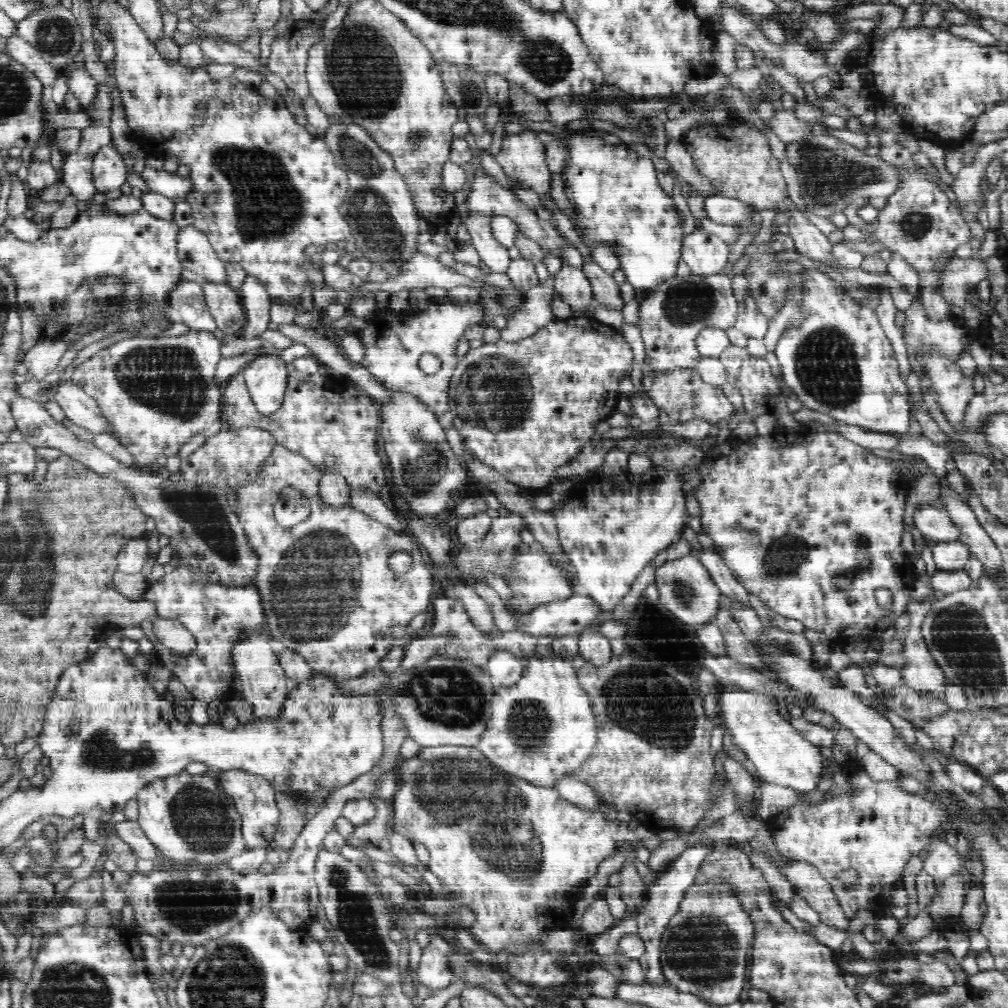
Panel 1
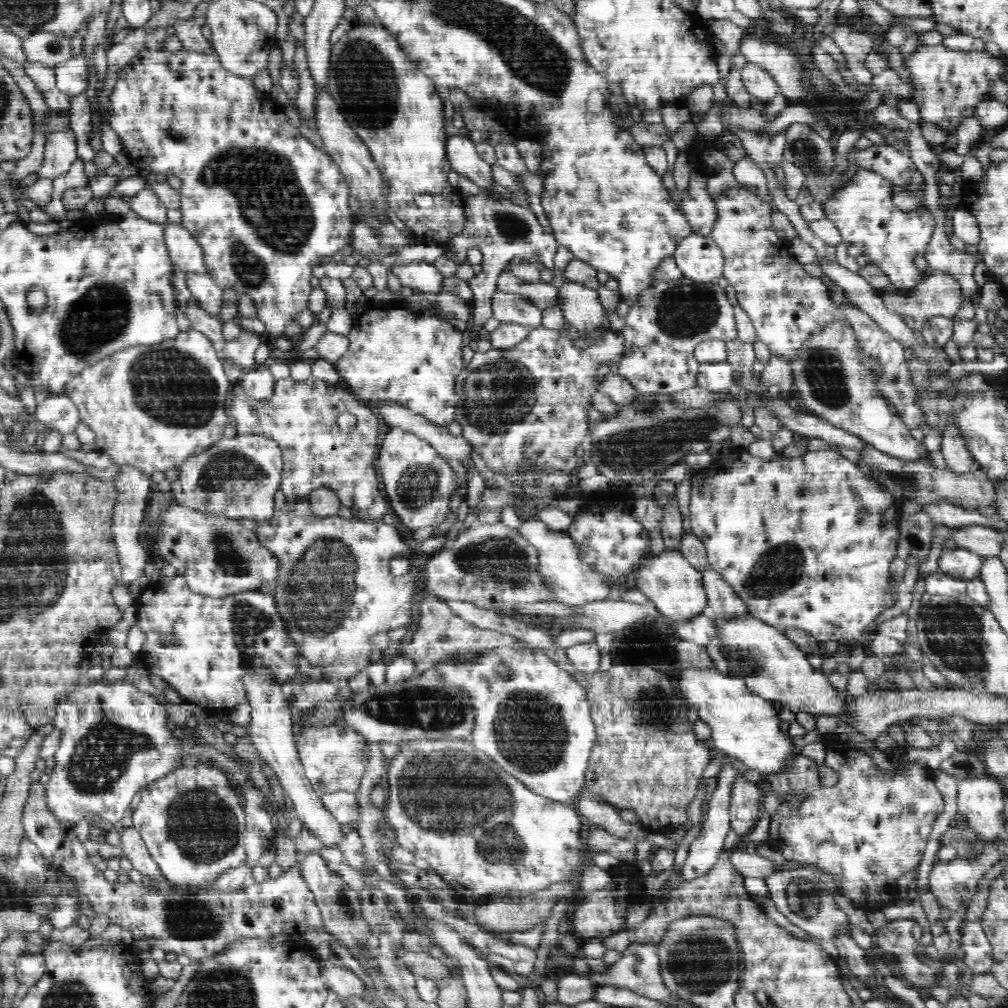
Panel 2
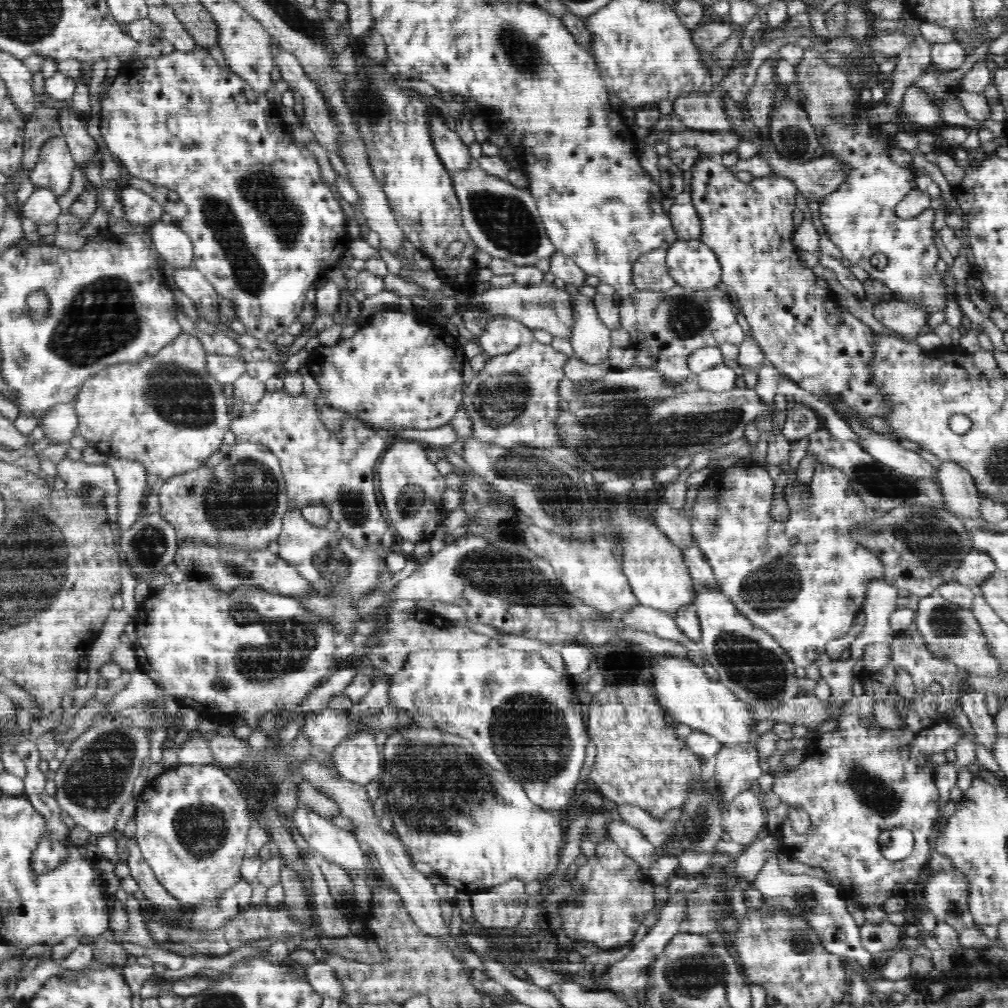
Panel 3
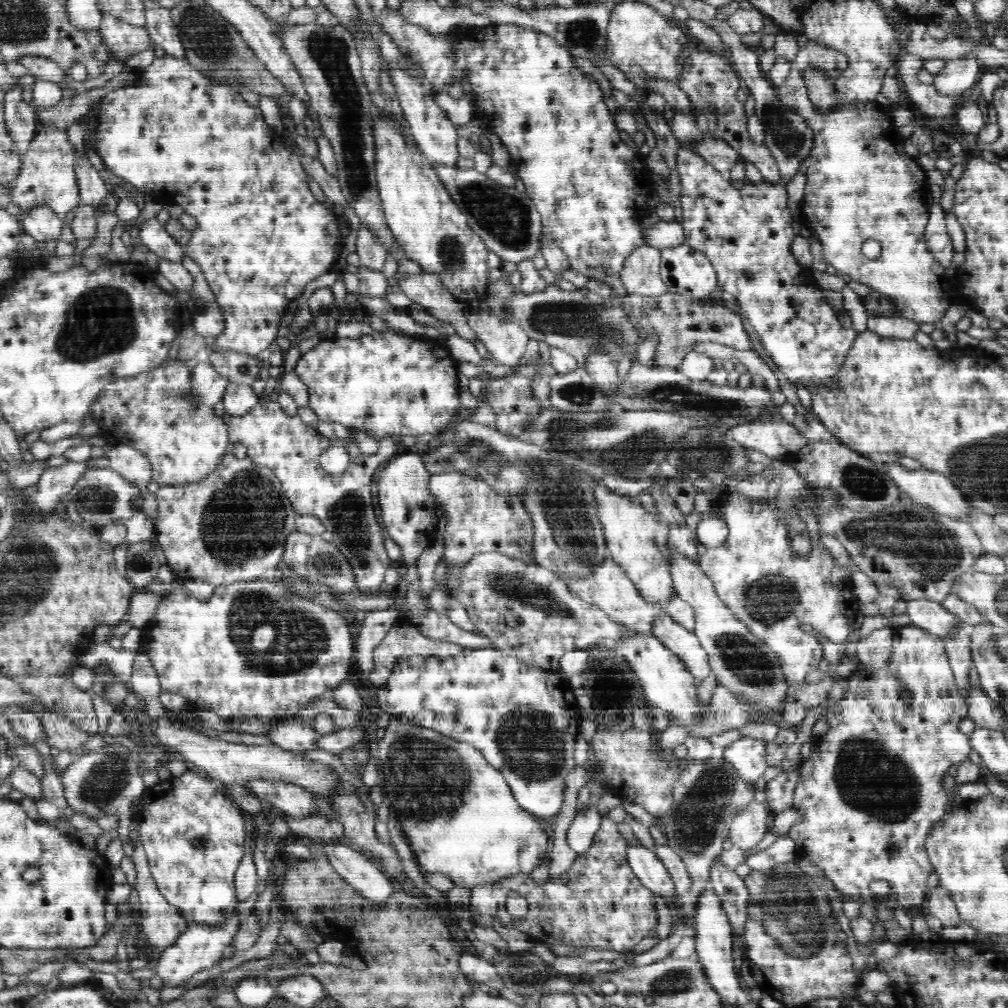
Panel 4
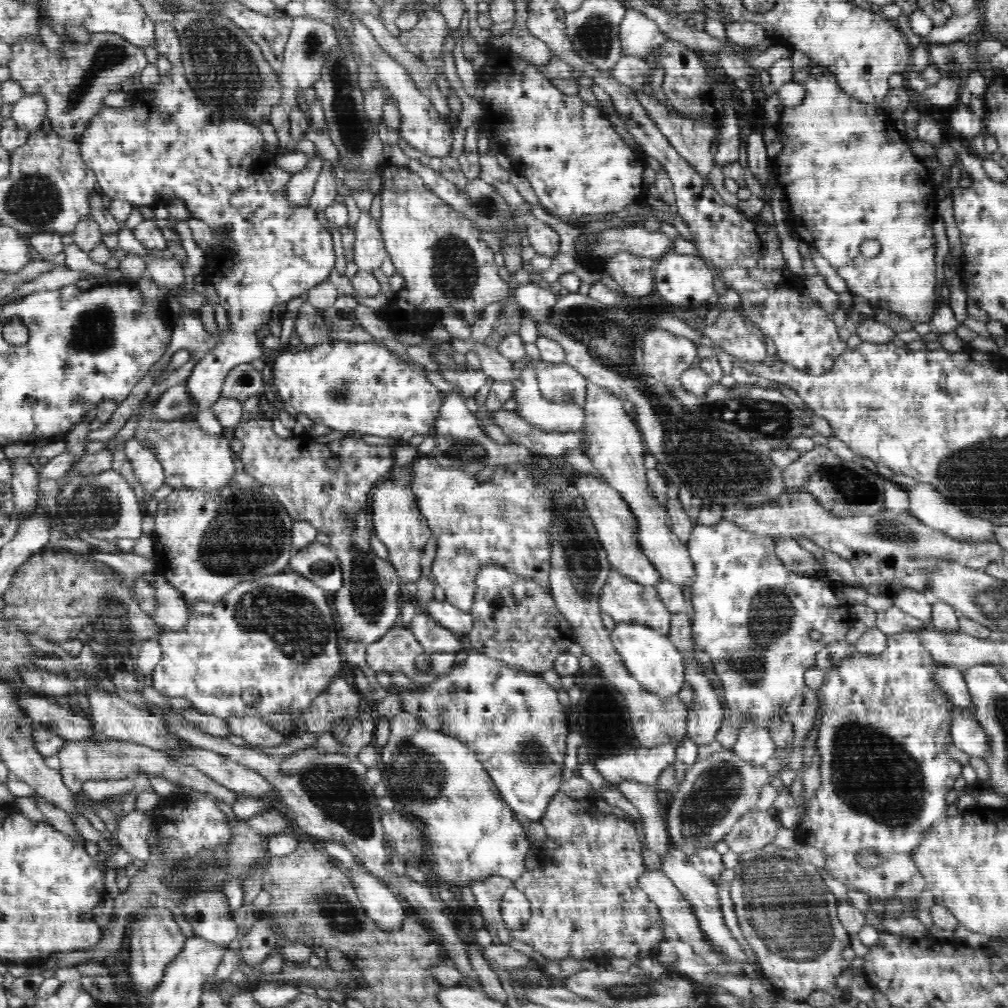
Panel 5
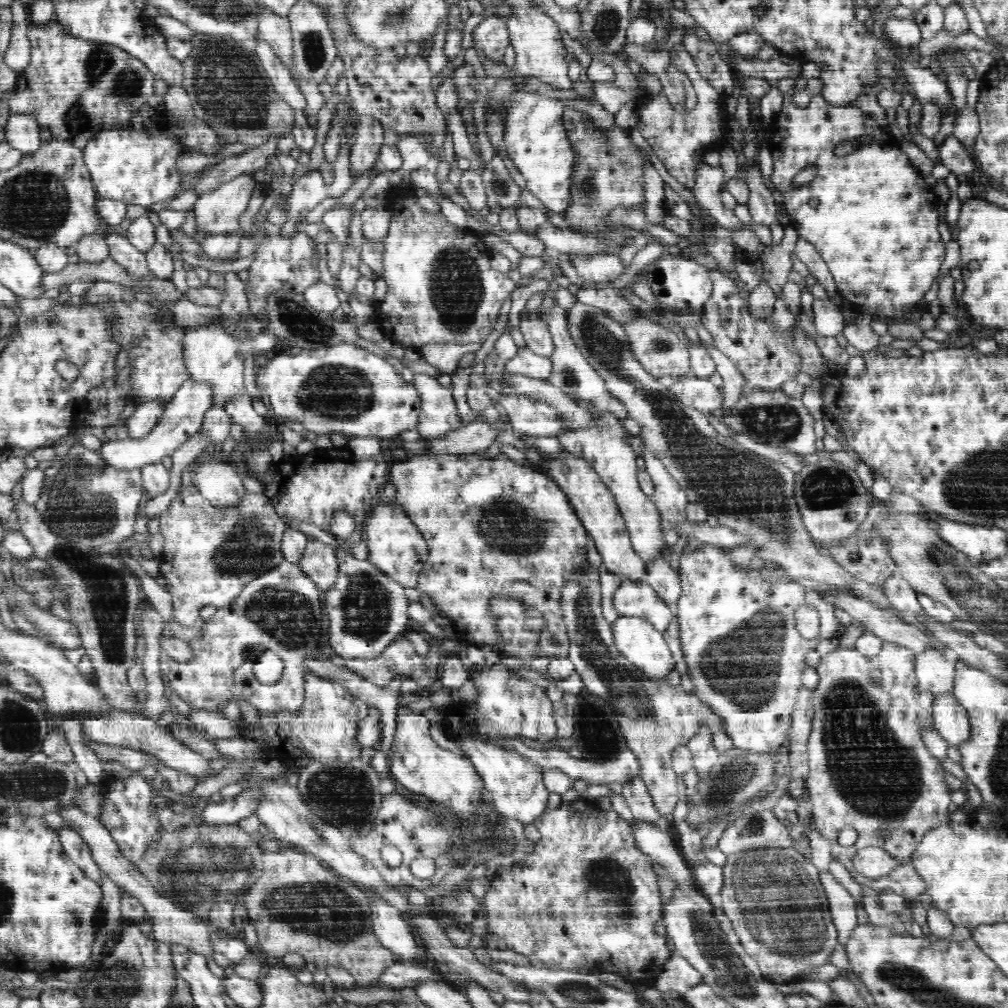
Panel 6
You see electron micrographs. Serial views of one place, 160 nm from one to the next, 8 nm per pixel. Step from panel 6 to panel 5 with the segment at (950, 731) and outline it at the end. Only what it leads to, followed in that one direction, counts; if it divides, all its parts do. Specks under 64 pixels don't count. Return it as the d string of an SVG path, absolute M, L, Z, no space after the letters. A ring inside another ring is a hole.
M957 707L952 716L954 745L970 756L986 758L990 754L990 743L984 729L966 709Z

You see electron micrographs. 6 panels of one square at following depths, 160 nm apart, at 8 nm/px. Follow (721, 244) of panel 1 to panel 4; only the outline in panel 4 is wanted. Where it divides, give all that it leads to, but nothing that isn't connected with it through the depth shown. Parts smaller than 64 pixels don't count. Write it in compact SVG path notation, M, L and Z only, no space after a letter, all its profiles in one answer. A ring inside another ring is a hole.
M686 242L661 251L660 277L667 286L668 292L676 292L686 300L704 299L719 288L718 275L710 259Z

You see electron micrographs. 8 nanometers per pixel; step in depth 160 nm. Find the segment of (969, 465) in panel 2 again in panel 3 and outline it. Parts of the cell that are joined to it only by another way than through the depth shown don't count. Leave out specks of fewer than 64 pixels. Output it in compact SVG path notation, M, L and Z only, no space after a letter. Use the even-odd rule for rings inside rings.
M944 460L938 473L944 508L964 520L982 520L975 480L957 462L949 460Z

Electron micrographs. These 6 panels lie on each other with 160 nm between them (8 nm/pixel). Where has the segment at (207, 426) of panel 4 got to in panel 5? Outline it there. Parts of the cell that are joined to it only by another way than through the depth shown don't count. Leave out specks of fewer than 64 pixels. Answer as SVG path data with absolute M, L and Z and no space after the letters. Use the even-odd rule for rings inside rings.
M152 404L150 410L144 410L140 422L138 422L138 432L136 432L136 440L148 440L156 446L156 458L162 463L163 472L165 476L164 484L174 486L174 489L182 488L182 486L190 486L202 490L204 492L212 489L222 488L223 485L230 484L231 478L235 473L234 456L230 449L230 442L226 438L214 438L204 434L198 423L195 420L179 420L174 419L170 421L156 419L155 411L152 411Z

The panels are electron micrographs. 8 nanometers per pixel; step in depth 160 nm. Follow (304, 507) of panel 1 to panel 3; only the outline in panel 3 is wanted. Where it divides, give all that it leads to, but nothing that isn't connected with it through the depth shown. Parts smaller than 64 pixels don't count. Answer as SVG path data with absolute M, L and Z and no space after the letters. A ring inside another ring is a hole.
M284 389L266 391L261 400L256 403L232 402L230 416L229 430L234 434L237 442L257 441L258 444L264 444L276 453L292 507L301 509L318 502L327 506L332 520L338 524L339 531L350 537L352 543L358 547L365 547L374 539L382 540L382 536L388 532L388 524L378 506L378 498L374 493L374 481L376 480L375 468L386 450L386 440L388 440L386 432L376 434L368 430L368 425L360 418L344 418L342 432L334 436L322 426L312 400L308 400L304 394L290 396Z

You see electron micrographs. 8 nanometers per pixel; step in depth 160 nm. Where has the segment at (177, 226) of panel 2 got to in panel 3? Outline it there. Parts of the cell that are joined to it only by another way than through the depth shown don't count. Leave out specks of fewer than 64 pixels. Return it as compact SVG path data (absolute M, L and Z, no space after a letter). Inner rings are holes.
M161 220L148 225L151 228L153 245L162 258L175 269L193 266L193 244L188 234L173 223Z

